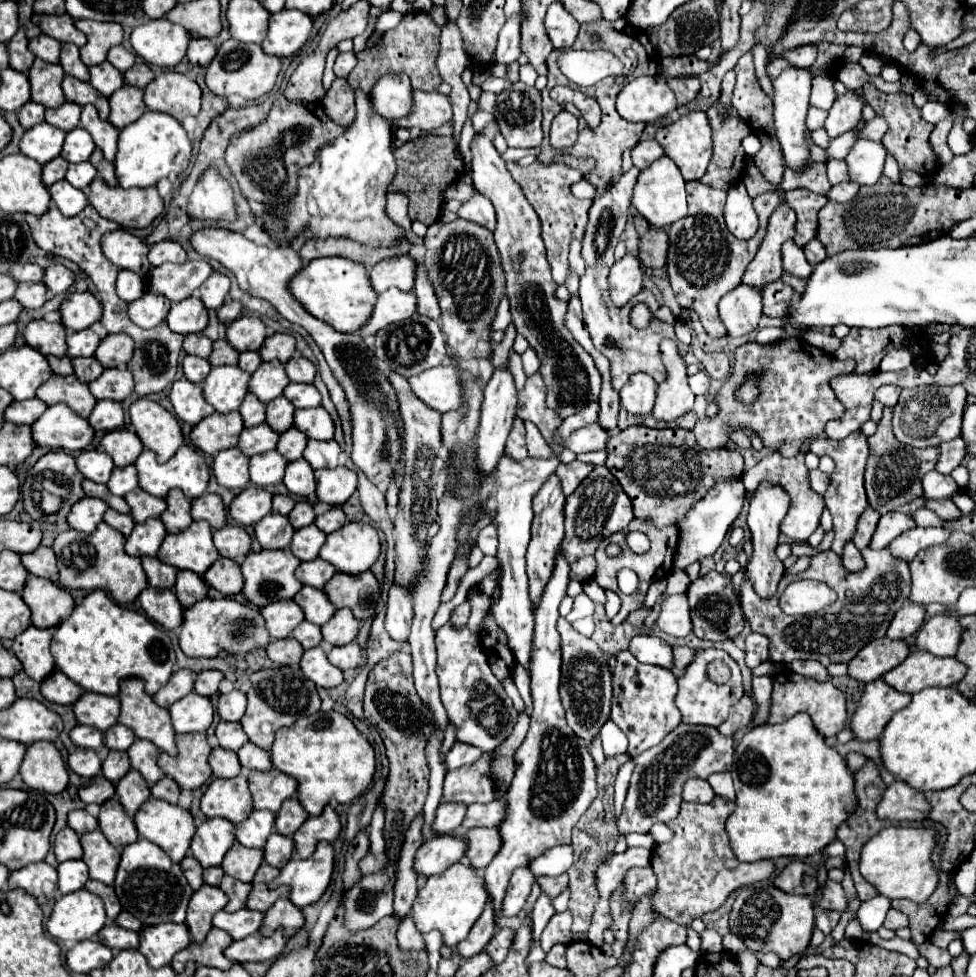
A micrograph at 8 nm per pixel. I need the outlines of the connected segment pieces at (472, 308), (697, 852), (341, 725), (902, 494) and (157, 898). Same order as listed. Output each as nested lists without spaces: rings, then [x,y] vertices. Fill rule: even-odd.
[[[456,219],[452,223],[436,221],[424,235],[424,247],[424,267],[434,285],[434,293],[440,299],[440,321],[452,349],[450,355],[460,361],[488,357],[492,353],[490,325],[496,317],[496,307],[504,297],[504,273],[492,231],[466,219]]]
[[[720,795],[706,805],[682,801],[678,817],[666,823],[674,831],[674,837],[658,843],[650,857],[650,865],[658,877],[658,891],[652,899],[656,913],[680,925],[690,925],[692,919],[716,911],[734,889],[764,881],[774,873],[772,861],[756,861],[754,865],[738,863],[724,831],[724,821],[732,811],[734,803]]]
[[[318,711],[314,715],[300,717],[292,727],[278,729],[270,757],[276,769],[298,781],[298,801],[310,815],[320,815],[324,805],[328,803],[352,803],[370,787],[376,769],[372,745],[358,733],[354,723],[346,715],[340,715],[336,711]]]
[[[884,407],[884,415],[878,423],[878,431],[868,439],[870,455],[866,463],[864,483],[866,483],[866,495],[868,503],[878,509],[878,513],[890,513],[898,509],[900,505],[910,503],[916,497],[922,497],[922,477],[934,469],[938,461],[938,447],[928,449],[914,449],[908,445],[902,445],[894,433],[892,433],[892,409]]]
[[[138,839],[124,847],[114,879],[114,891],[124,911],[138,919],[160,919],[160,923],[184,923],[186,907],[192,897],[192,889],[186,877],[178,871],[178,865],[174,865],[170,857],[148,839]]]

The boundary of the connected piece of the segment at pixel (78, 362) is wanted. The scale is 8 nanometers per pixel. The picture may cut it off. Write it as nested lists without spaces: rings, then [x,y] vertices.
[[[94,357],[72,359],[72,367],[74,367],[74,375],[76,375],[76,379],[82,381],[82,383],[90,383],[90,381],[98,379],[100,373],[104,371],[104,367],[102,367]]]

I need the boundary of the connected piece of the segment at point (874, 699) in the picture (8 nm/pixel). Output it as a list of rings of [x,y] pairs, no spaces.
[[[882,679],[864,687],[864,695],[850,719],[850,731],[858,741],[874,741],[882,735],[882,729],[892,715],[904,709],[912,697],[906,693],[894,693]]]

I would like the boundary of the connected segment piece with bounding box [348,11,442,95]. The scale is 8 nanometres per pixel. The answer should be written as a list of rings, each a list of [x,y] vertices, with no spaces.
[[[410,11],[402,17],[400,25],[396,27],[396,33],[384,33],[378,41],[376,47],[364,49],[358,53],[358,65],[348,77],[348,83],[356,89],[360,87],[366,95],[370,93],[374,81],[382,77],[382,73],[406,73],[410,77],[410,83],[414,89],[422,91],[434,91],[440,83],[442,77],[436,69],[436,57],[440,49],[440,29],[430,21],[430,17],[420,17],[420,13]]]

